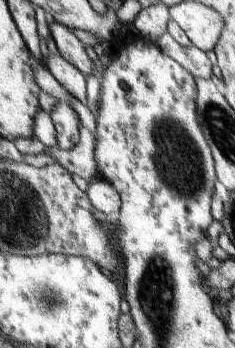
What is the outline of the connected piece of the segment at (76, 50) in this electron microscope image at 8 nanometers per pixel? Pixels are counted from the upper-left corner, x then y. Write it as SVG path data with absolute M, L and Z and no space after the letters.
M51 20L49 25L50 36L54 40L60 55L68 61L71 65L74 65L84 76L97 73L96 65L86 53L83 43L74 35L66 25L61 25L55 20Z

